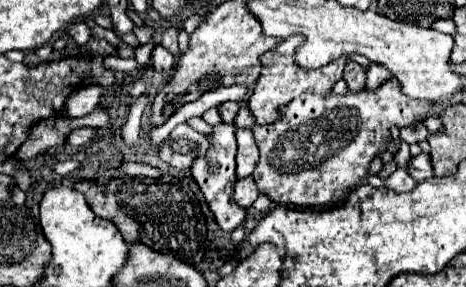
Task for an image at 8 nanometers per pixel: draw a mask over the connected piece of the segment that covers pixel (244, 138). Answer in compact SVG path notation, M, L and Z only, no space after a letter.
M237 128L237 178L245 178L255 170L255 164L259 160L259 150L253 138L253 132L249 128Z

